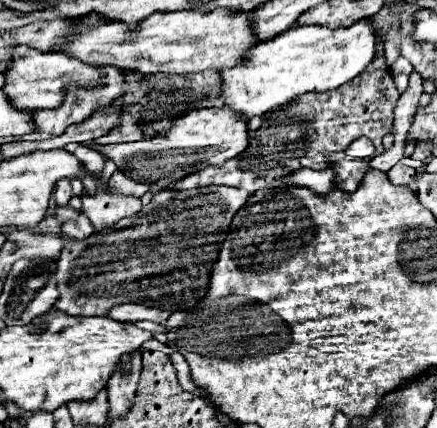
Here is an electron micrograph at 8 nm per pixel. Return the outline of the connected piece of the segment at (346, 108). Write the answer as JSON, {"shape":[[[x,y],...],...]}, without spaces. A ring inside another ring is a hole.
{"shape":[[[379,42],[375,60],[351,82],[323,94],[303,94],[295,102],[281,106],[279,110],[271,110],[271,114],[263,114],[263,118],[249,120],[249,148],[247,154],[239,158],[231,158],[225,166],[215,168],[209,166],[201,172],[193,172],[181,178],[175,184],[175,190],[193,190],[203,186],[233,186],[247,190],[253,194],[269,184],[273,178],[285,176],[299,168],[315,168],[321,170],[325,162],[335,164],[337,172],[337,188],[345,192],[353,192],[361,182],[363,174],[367,172],[367,162],[359,158],[345,156],[345,148],[357,140],[359,136],[367,136],[375,144],[375,154],[385,152],[381,146],[381,138],[391,132],[393,124],[393,106],[399,98],[395,82],[391,78],[389,68],[383,60],[383,46]],[[323,154],[323,156],[315,156]]]}

